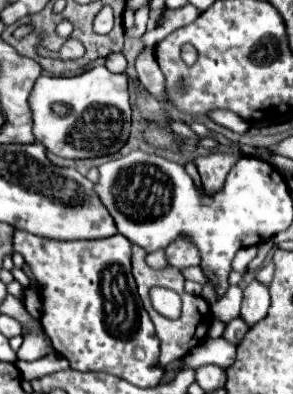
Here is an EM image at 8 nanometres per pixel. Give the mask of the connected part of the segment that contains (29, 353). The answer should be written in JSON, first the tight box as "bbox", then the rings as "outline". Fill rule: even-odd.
{"bbox":[18,334,50,362],"outline":[[[36,334],[36,336],[26,336],[18,354],[18,360],[26,360],[26,362],[34,362],[38,358],[44,358],[46,354],[50,354],[50,340],[46,340],[46,334]]]}

